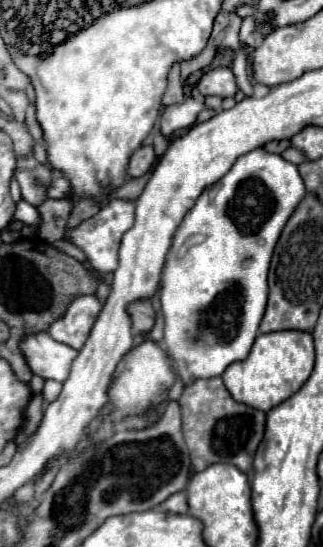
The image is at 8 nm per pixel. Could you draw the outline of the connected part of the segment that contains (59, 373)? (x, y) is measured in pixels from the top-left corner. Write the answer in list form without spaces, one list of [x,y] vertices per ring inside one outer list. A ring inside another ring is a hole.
[[[47,332],[29,334],[19,344],[29,368],[33,364],[33,374],[41,378],[51,378],[57,382],[65,382],[69,376],[69,368],[77,356],[77,350],[71,346],[65,346],[53,338],[49,338]]]

